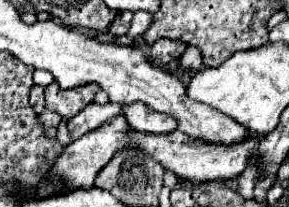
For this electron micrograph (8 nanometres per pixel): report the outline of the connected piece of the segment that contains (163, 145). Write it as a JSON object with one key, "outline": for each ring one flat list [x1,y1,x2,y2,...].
{"outline":[[130,131,132,145,142,147,150,157,154,157,164,169,176,173,178,177,190,179,192,183,216,181,216,179,232,179,248,167,248,163,258,165,258,143,262,135,250,135,244,143,236,143,232,147,216,147,216,143,204,143,200,139,188,139,182,131,174,131,170,135,146,135]]}

